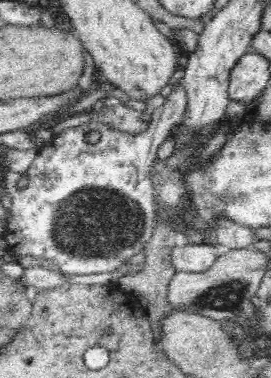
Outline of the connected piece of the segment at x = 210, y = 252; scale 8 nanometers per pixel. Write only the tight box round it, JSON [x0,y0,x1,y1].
[171,243,222,272]

